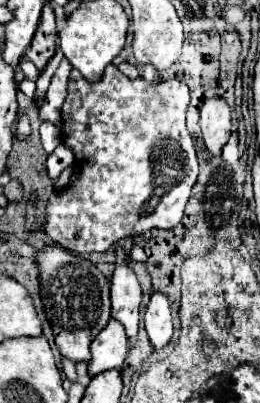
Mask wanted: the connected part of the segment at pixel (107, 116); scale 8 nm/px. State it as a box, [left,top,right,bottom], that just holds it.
[38,64,198,254]

